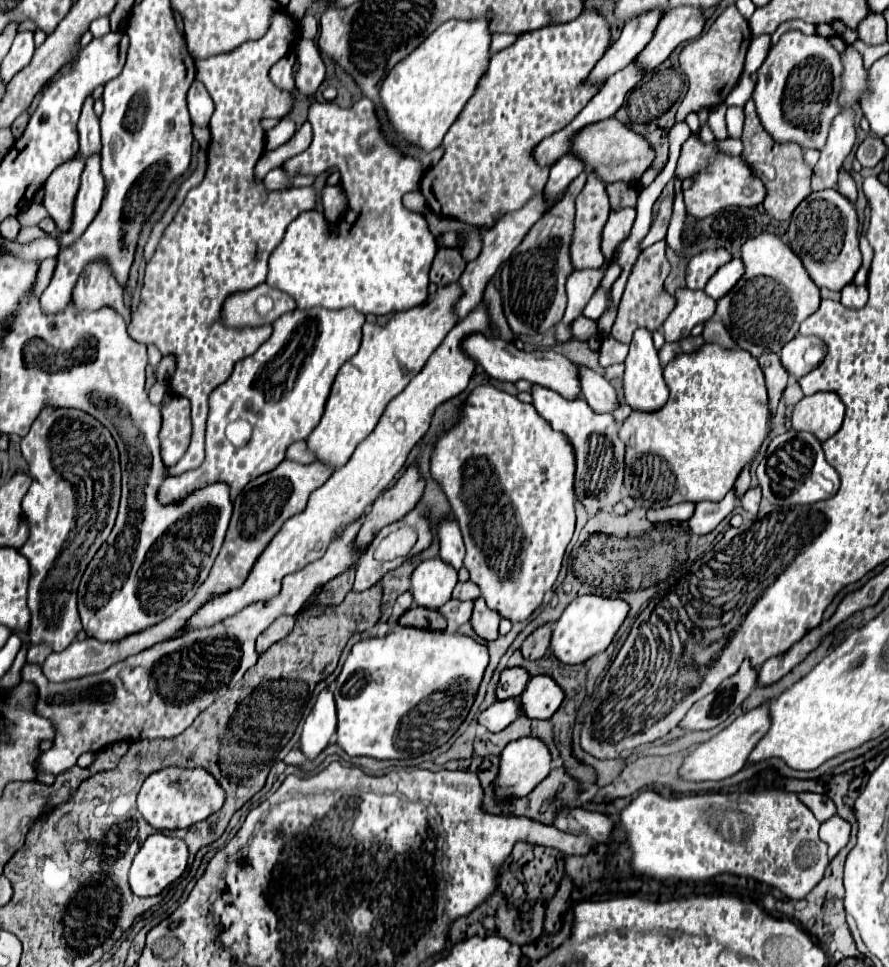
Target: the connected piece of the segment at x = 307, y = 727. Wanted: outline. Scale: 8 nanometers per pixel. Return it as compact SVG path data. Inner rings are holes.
M326 689L320 693L314 709L310 711L304 723L298 749L306 755L308 761L312 761L332 741L334 731L336 731L336 705L332 693Z

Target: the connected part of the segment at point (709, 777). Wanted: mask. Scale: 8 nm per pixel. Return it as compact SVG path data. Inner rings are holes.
M768 703L754 709L754 711L748 711L748 713L740 715L732 725L722 729L718 735L714 735L706 743L698 745L696 749L692 749L684 757L682 767L678 769L678 777L684 779L684 781L700 783L700 781L722 781L722 779L728 779L728 777L736 775L744 767L750 751L754 749L754 745L760 741L762 733L766 733L768 727L770 727Z

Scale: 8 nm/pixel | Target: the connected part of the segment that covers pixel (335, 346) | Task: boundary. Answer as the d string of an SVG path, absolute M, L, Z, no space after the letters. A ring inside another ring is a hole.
M312 307L312 309L294 309L280 319L274 321L272 337L250 357L242 359L230 379L216 387L210 395L210 415L208 415L208 429L206 429L206 461L194 469L186 471L178 477L168 477L158 489L158 501L178 503L184 501L190 493L204 489L212 483L226 483L230 485L230 497L238 497L238 493L262 473L270 473L270 469L278 467L284 461L288 445L294 441L306 439L314 427L320 423L326 399L330 395L330 387L338 369L358 353L362 339L362 326L366 321L365 315L360 315L355 309L340 309L328 311Z

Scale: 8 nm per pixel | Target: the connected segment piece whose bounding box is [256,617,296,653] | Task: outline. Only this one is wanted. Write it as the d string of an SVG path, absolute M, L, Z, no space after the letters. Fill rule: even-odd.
M278 617L278 619L258 637L258 641L256 641L256 651L258 651L258 653L264 653L270 645L274 645L274 643L280 641L280 639L284 639L284 637L290 633L290 629L294 627L294 619L296 619L296 617Z

